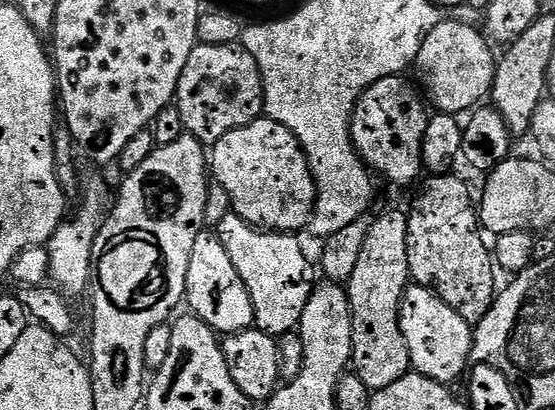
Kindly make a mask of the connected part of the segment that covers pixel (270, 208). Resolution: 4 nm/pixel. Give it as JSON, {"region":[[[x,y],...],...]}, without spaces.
{"region":[[[261,116],[234,132],[226,132],[222,140],[211,143],[210,174],[214,182],[221,185],[229,196],[231,213],[237,214],[257,230],[274,230],[277,232],[300,232],[305,229],[314,212],[316,203],[316,178],[300,141],[282,124],[273,118]]]}

